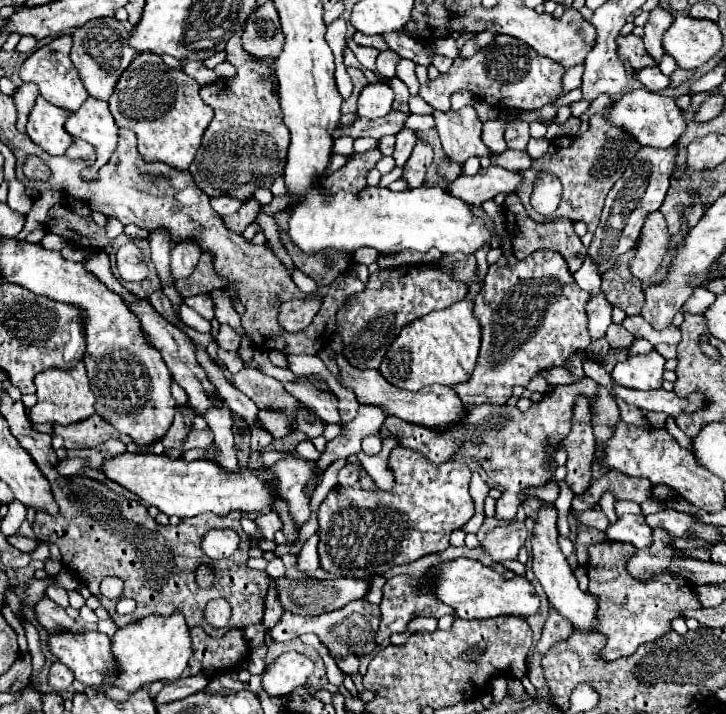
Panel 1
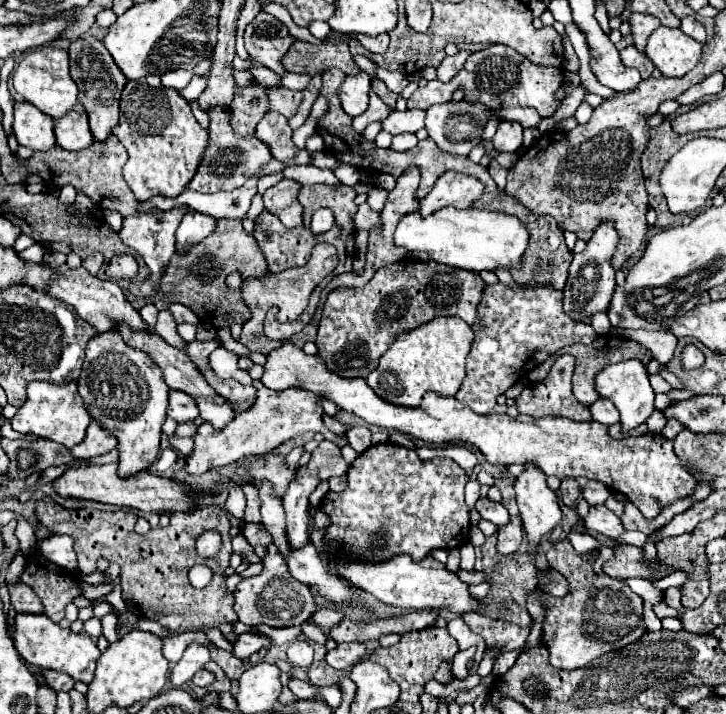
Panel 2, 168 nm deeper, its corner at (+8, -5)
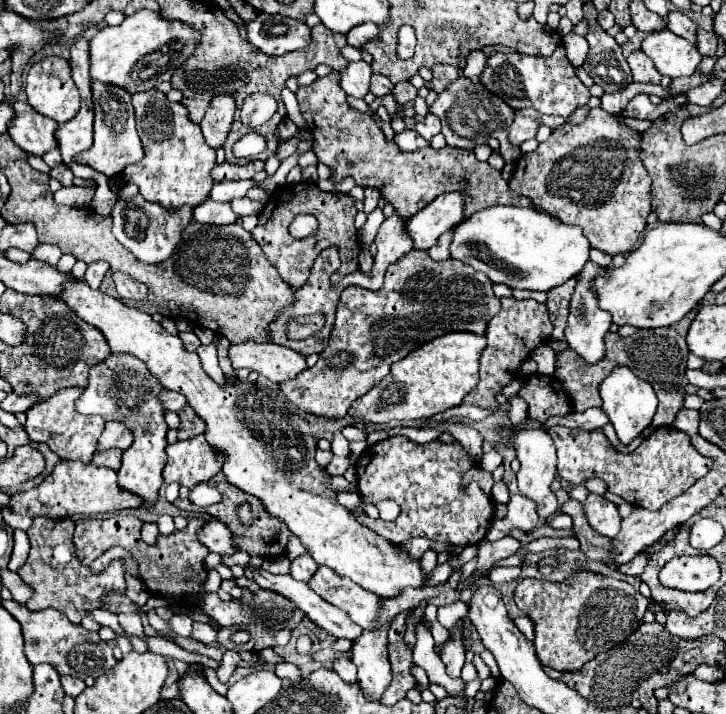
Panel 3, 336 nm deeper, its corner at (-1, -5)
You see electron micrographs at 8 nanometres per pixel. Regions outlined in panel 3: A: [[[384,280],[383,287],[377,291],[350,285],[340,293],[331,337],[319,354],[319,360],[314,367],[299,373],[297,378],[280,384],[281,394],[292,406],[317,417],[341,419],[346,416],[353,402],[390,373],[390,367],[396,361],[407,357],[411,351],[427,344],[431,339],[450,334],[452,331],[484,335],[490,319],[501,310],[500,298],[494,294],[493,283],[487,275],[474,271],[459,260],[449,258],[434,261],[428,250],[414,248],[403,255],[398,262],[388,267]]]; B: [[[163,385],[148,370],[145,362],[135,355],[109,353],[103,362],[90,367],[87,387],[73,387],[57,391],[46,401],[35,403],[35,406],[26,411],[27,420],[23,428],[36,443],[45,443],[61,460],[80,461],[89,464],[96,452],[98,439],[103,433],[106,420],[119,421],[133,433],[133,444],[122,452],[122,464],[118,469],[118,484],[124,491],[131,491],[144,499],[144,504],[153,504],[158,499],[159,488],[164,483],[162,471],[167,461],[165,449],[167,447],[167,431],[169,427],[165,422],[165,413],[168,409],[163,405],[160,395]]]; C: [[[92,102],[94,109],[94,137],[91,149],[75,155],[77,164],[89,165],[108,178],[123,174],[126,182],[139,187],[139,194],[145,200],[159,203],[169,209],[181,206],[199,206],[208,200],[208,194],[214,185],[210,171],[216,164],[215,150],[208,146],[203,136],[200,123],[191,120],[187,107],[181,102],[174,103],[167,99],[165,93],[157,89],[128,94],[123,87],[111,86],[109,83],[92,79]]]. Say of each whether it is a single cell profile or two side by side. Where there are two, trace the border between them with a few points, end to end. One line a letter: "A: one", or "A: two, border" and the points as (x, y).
A: one
B: two, border (84, 388), (73, 403), (75, 408), (86, 415), (98, 414), (105, 420)
C: two, border (132, 94), (133, 118), (143, 154), (138, 161), (130, 163), (122, 171), (123, 173)

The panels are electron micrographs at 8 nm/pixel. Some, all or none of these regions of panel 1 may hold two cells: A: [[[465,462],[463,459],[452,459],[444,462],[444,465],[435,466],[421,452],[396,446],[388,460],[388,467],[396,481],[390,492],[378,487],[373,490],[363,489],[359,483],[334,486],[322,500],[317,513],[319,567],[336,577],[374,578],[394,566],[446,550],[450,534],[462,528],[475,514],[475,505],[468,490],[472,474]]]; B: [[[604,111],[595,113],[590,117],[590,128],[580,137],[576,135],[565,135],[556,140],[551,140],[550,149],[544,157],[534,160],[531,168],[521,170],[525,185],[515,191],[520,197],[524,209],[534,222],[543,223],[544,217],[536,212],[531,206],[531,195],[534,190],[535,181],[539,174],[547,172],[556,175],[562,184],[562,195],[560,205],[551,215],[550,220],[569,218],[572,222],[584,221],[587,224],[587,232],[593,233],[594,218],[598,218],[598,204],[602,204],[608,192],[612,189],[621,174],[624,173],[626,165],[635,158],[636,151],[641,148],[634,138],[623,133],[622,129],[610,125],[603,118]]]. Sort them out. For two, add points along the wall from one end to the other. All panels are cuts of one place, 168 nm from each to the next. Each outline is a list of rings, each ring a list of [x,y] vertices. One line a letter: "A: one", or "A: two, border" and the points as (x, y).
A: one
B: one

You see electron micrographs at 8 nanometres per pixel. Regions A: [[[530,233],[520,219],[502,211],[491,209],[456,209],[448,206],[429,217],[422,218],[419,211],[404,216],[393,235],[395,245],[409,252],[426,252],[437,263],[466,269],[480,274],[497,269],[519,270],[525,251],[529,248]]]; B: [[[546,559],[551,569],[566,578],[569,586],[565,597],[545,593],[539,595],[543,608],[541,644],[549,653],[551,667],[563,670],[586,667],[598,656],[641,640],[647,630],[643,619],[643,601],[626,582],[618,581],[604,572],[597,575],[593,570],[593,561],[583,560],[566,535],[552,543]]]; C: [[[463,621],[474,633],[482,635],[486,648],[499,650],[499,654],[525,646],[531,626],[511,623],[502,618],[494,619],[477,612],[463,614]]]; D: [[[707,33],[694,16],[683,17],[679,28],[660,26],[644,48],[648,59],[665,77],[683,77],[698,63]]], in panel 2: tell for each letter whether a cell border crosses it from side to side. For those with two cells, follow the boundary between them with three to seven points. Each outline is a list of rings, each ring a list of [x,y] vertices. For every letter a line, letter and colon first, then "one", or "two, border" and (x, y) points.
A: one
B: one
C: one
D: two, border (679, 27), (684, 34), (702, 44)

